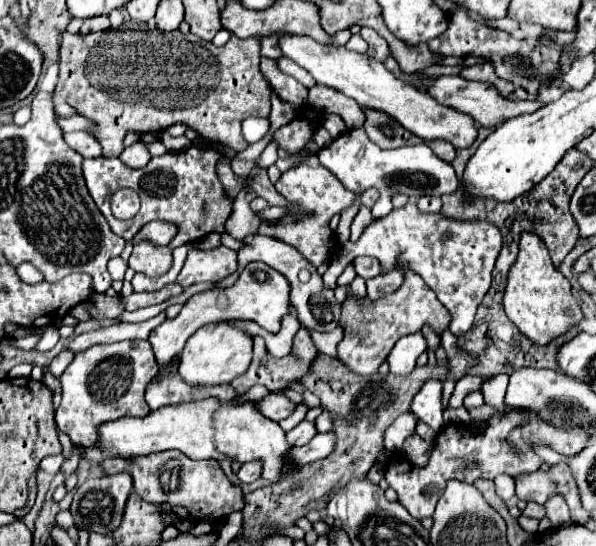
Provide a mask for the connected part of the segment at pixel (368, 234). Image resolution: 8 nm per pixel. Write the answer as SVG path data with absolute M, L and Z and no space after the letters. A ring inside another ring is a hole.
M409 202L405 208L391 210L385 218L371 220L371 224L363 230L359 242L348 240L341 242L338 248L339 256L337 250L327 272L323 274L325 288L335 290L341 272L358 256L379 258L381 272L393 270L397 264L403 268L409 266L429 284L429 288L437 294L439 302L449 308L449 330L455 336L461 336L471 328L475 310L491 286L491 272L501 252L501 240L499 230L487 220L459 222L441 214L419 212L417 206Z

